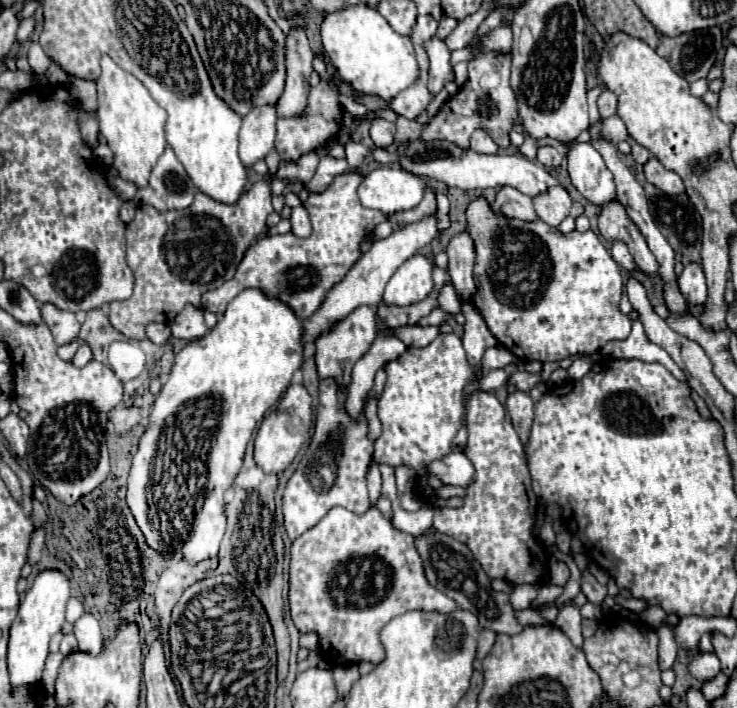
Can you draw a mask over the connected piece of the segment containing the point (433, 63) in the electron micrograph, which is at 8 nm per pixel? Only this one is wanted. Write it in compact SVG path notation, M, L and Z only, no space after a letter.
M432 37L426 43L426 51L430 57L430 79L428 79L428 91L436 95L446 83L454 79L452 67L450 67L450 51L444 45L444 41Z

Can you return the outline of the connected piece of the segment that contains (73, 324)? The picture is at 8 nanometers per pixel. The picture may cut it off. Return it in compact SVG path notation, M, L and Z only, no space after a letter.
M42 303L40 311L42 311L42 321L50 327L54 341L58 345L70 343L78 337L80 323L76 321L76 315L72 311L62 311L54 307L54 303Z

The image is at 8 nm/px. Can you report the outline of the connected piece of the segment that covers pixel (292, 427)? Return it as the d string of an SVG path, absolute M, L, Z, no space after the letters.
M290 385L280 399L278 407L270 411L256 435L254 441L254 461L256 465L268 473L268 475L280 475L288 469L300 447L310 438L310 425L313 424L314 411L312 408L312 399L304 385Z

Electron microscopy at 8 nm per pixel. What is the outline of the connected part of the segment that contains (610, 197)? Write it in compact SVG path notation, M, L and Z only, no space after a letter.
M570 143L568 173L574 187L594 205L618 201L614 191L614 179L604 165L600 153L590 143Z

